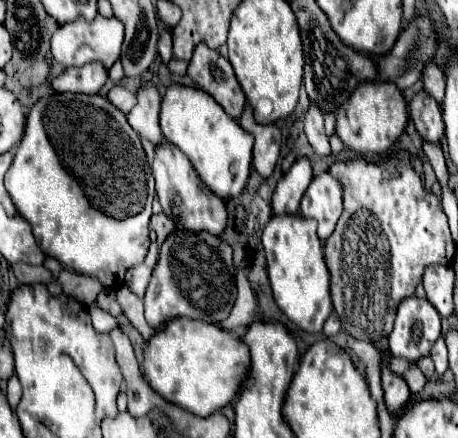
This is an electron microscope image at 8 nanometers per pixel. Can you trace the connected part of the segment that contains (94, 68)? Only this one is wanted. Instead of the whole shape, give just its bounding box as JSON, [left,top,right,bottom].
[52,61,108,95]

